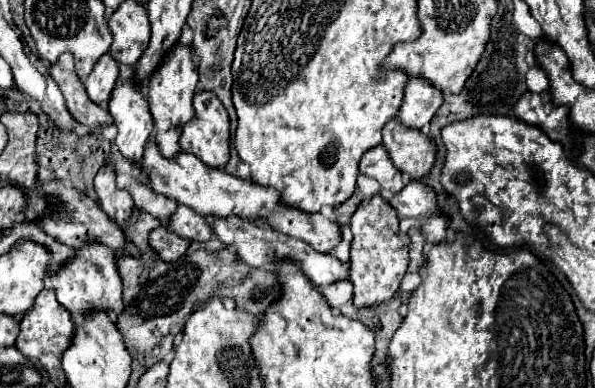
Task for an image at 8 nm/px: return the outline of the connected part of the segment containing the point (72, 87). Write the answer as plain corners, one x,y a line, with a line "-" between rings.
64,53
52,67
50,67
50,75
52,79
58,83
66,107
68,111
74,115
74,119
82,125
88,127
98,127
98,125
108,125
112,123
110,115
106,109
102,109
100,105
94,105
90,101
90,97
86,97
86,89
84,83
80,81
80,77
74,71
74,61
70,57
70,53

